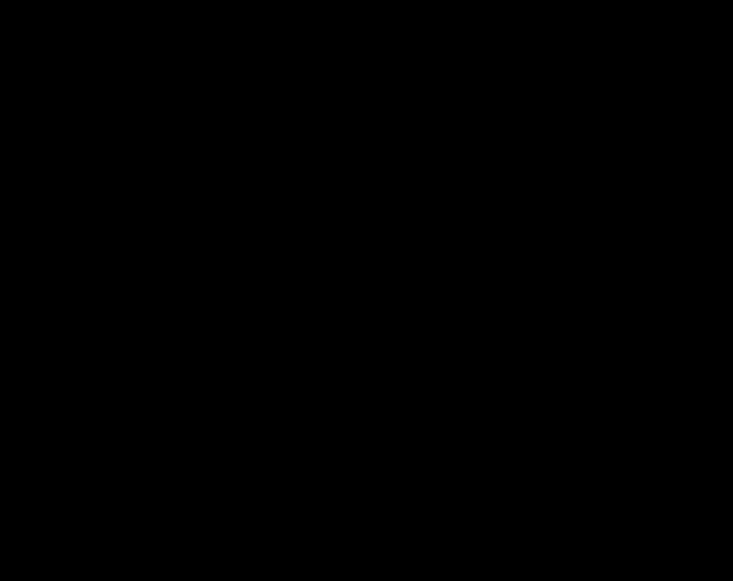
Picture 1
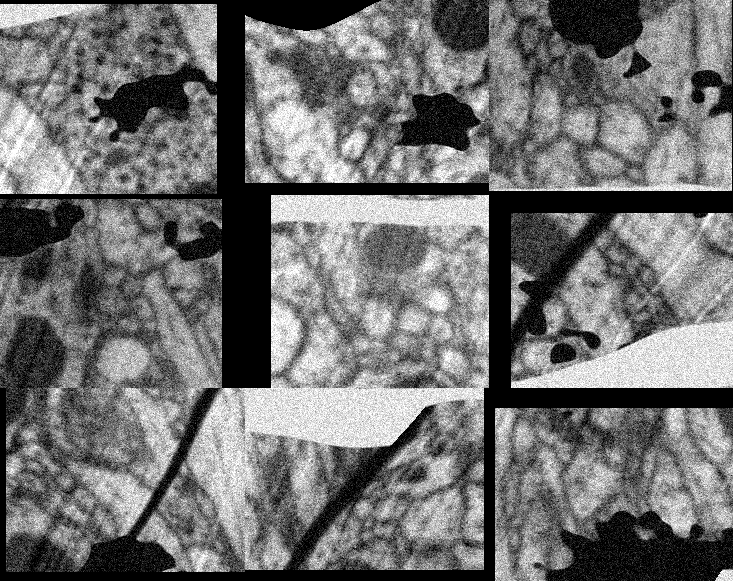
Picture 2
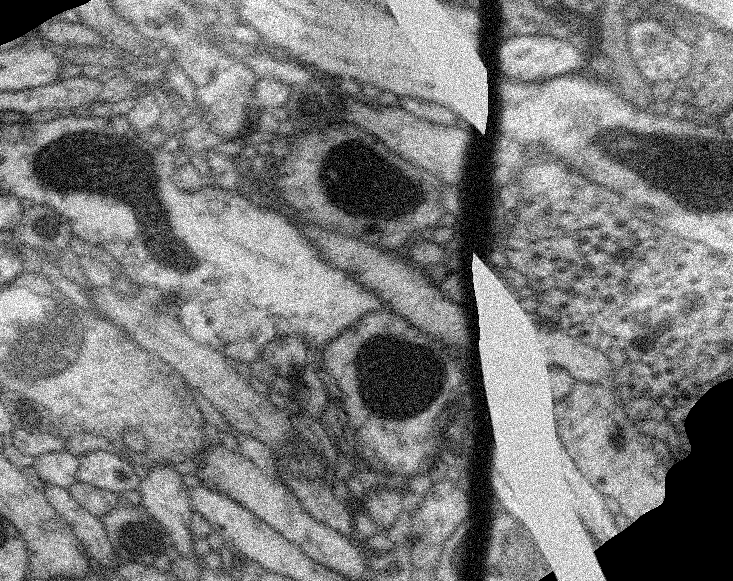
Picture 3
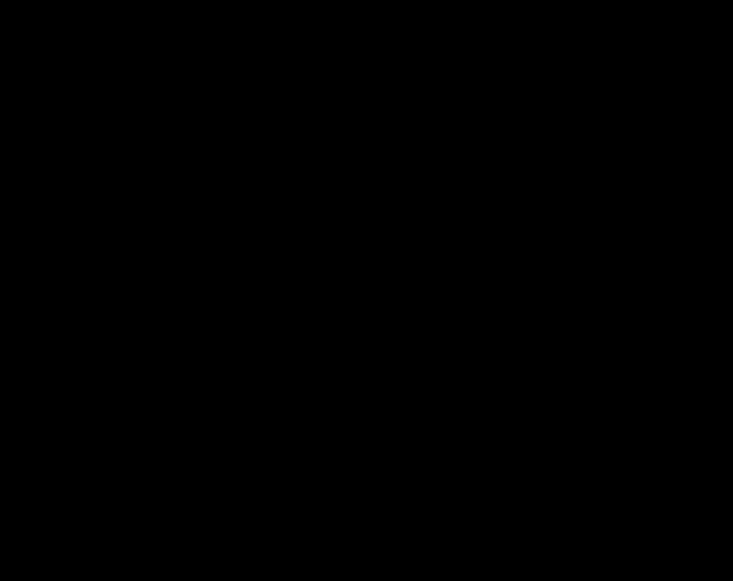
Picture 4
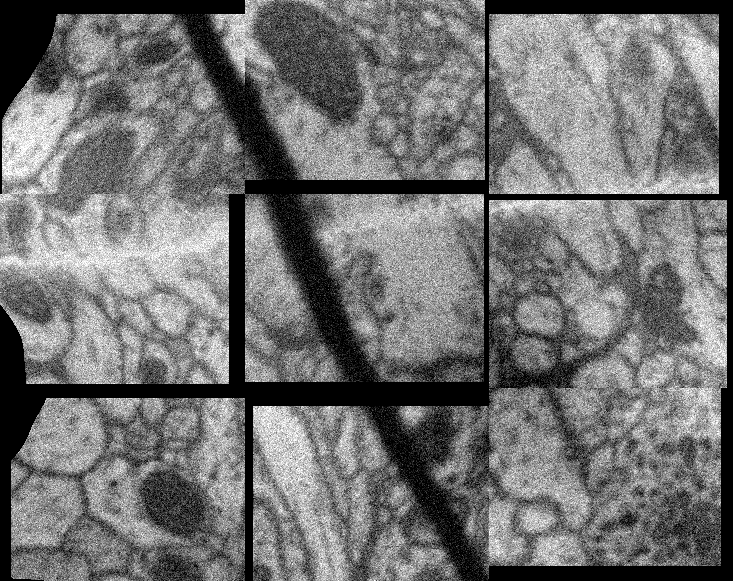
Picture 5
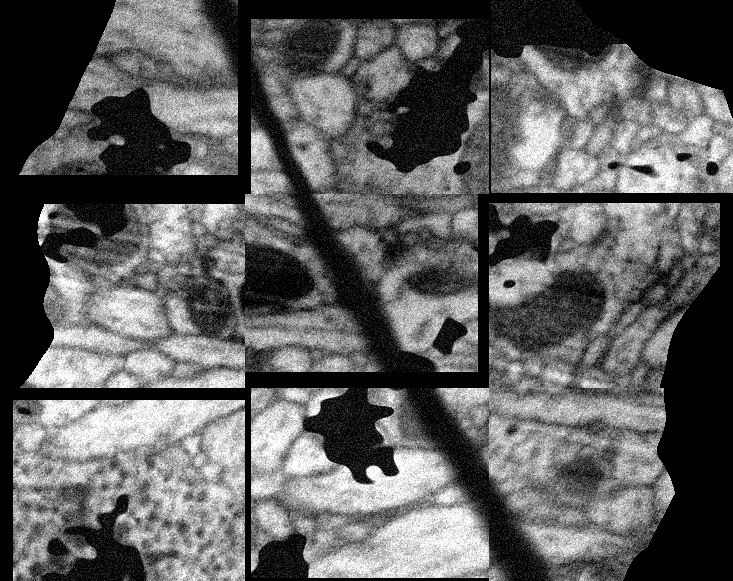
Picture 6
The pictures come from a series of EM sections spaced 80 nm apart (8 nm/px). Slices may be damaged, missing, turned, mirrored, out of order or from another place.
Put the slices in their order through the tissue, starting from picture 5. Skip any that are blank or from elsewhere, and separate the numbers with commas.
5, 3, 6, 2

